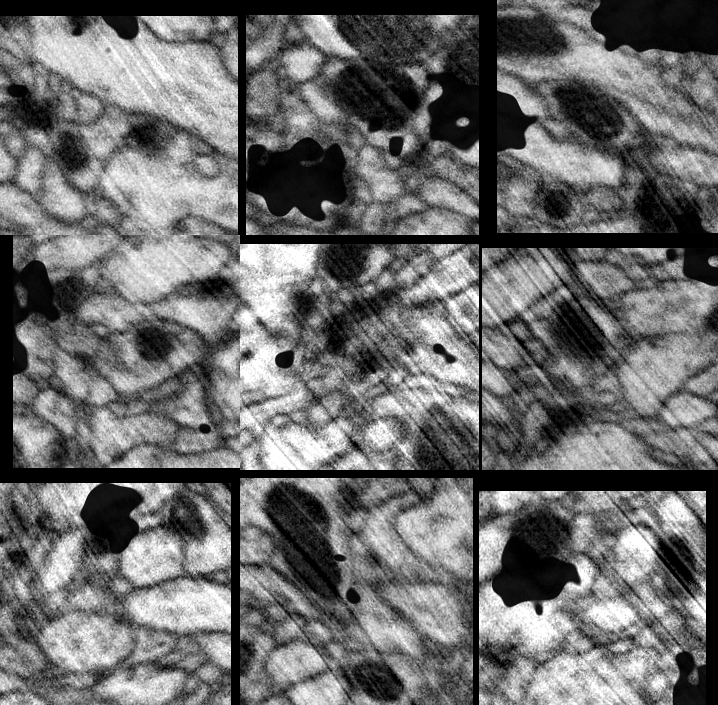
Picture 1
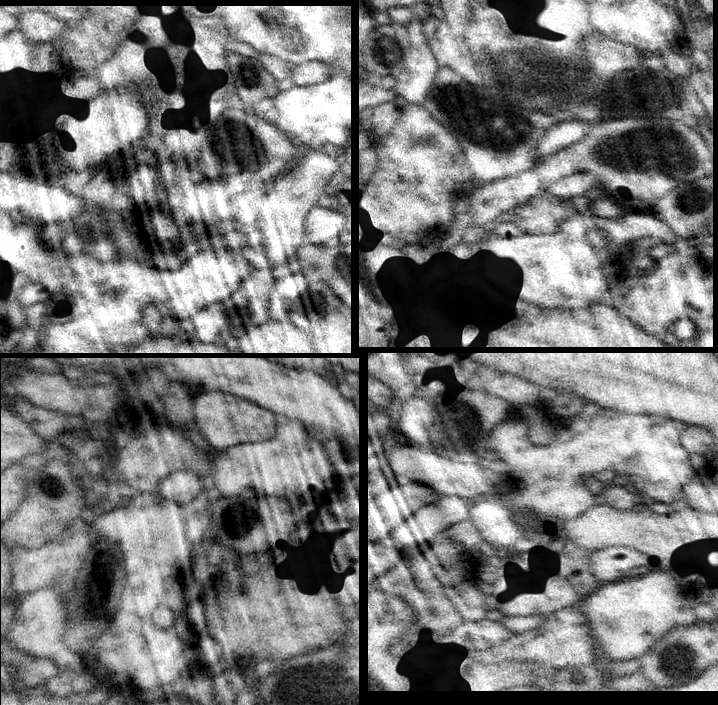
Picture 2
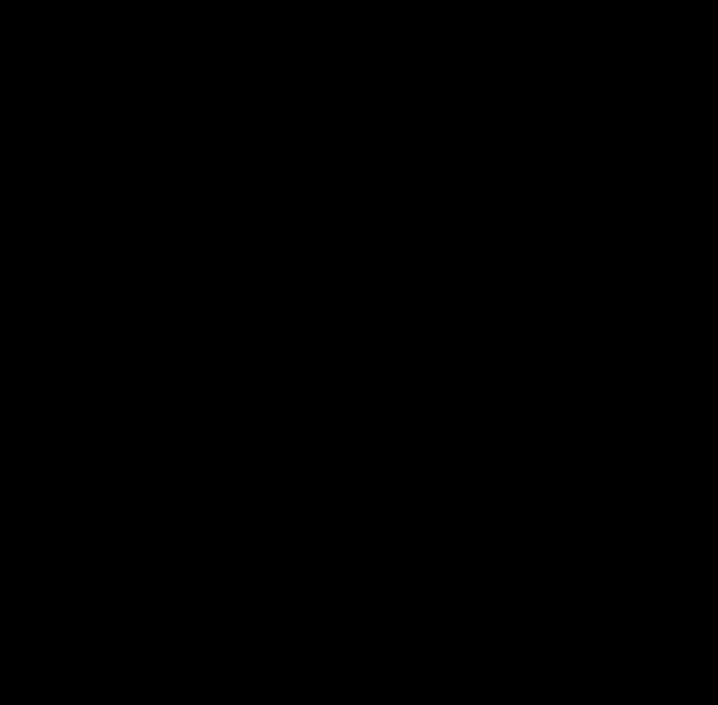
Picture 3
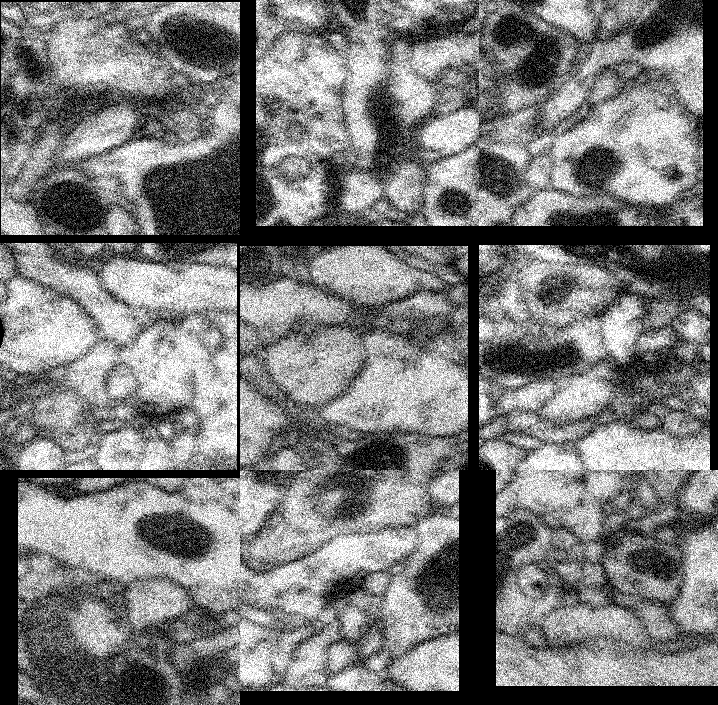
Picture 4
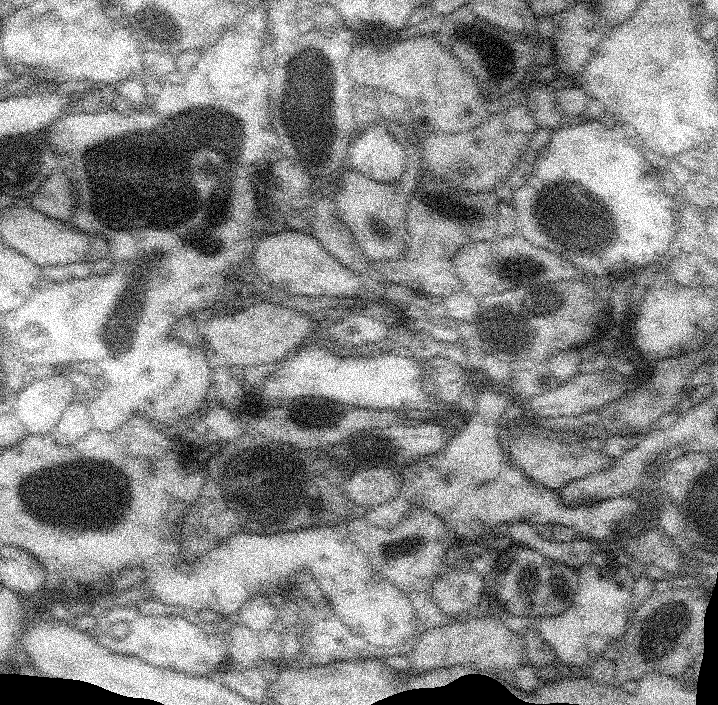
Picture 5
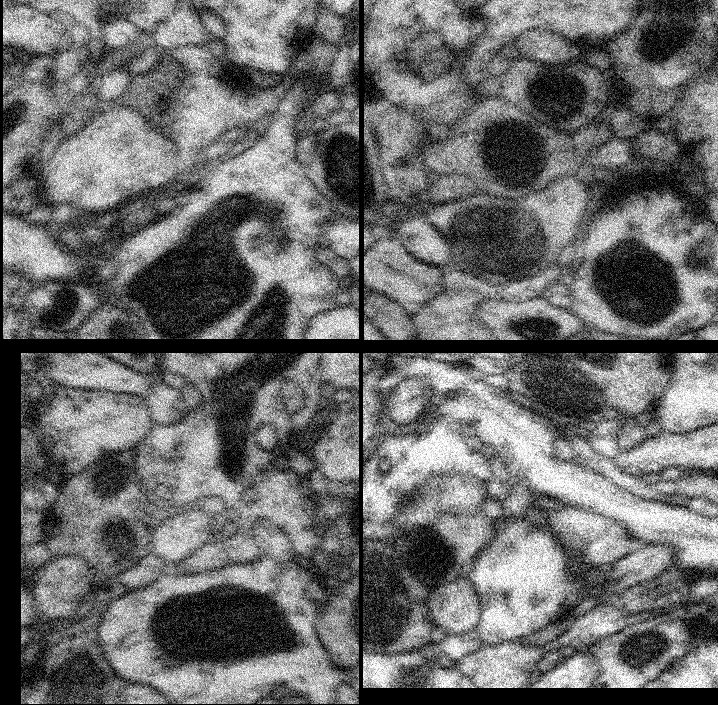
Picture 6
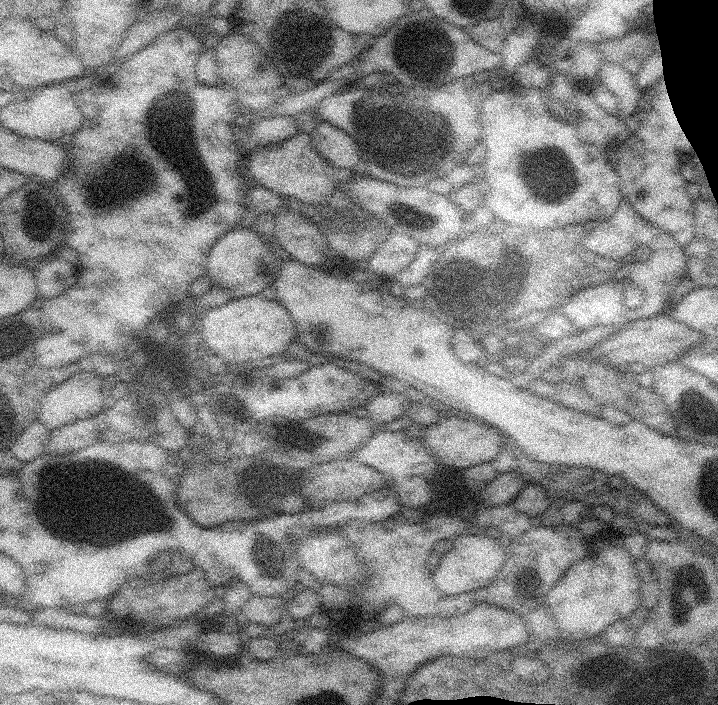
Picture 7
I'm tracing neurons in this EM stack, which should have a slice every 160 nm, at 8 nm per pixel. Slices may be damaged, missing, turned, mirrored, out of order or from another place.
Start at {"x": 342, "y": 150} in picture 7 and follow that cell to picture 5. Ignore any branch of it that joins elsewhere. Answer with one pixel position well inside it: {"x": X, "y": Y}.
{"x": 379, "y": 156}

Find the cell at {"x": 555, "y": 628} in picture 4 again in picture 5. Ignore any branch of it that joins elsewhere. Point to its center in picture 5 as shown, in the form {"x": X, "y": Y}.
{"x": 485, "y": 642}

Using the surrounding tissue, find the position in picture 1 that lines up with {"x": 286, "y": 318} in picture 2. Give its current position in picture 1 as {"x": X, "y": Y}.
{"x": 159, "y": 524}

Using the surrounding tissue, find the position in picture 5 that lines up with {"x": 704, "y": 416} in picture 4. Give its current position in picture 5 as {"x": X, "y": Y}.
{"x": 652, "y": 434}

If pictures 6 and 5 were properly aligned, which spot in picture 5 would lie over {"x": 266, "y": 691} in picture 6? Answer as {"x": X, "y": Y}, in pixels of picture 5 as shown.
{"x": 127, "y": 574}

